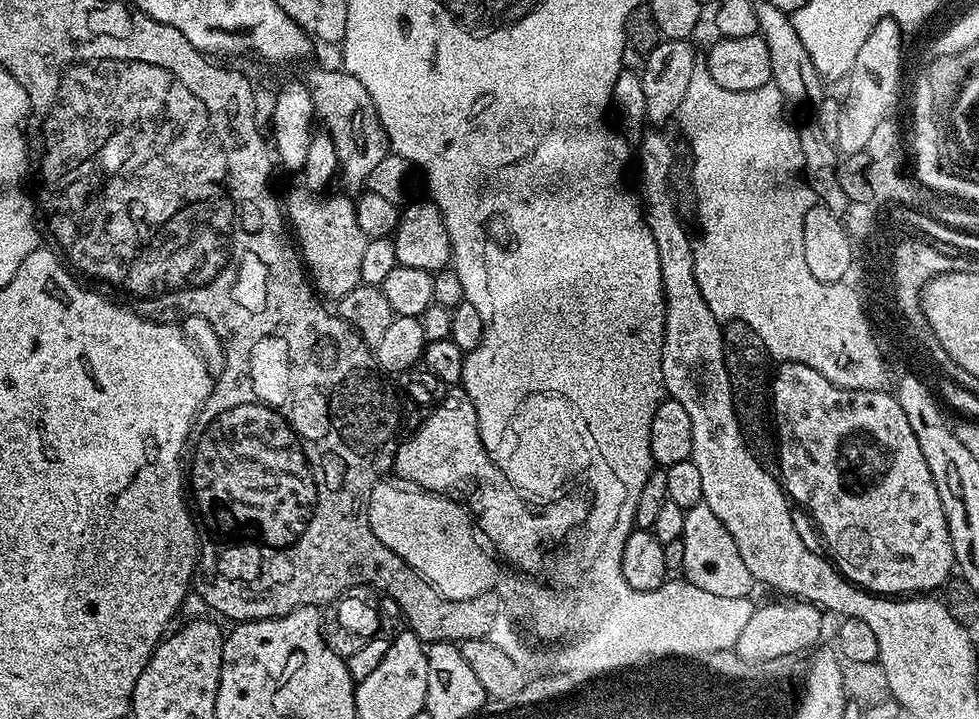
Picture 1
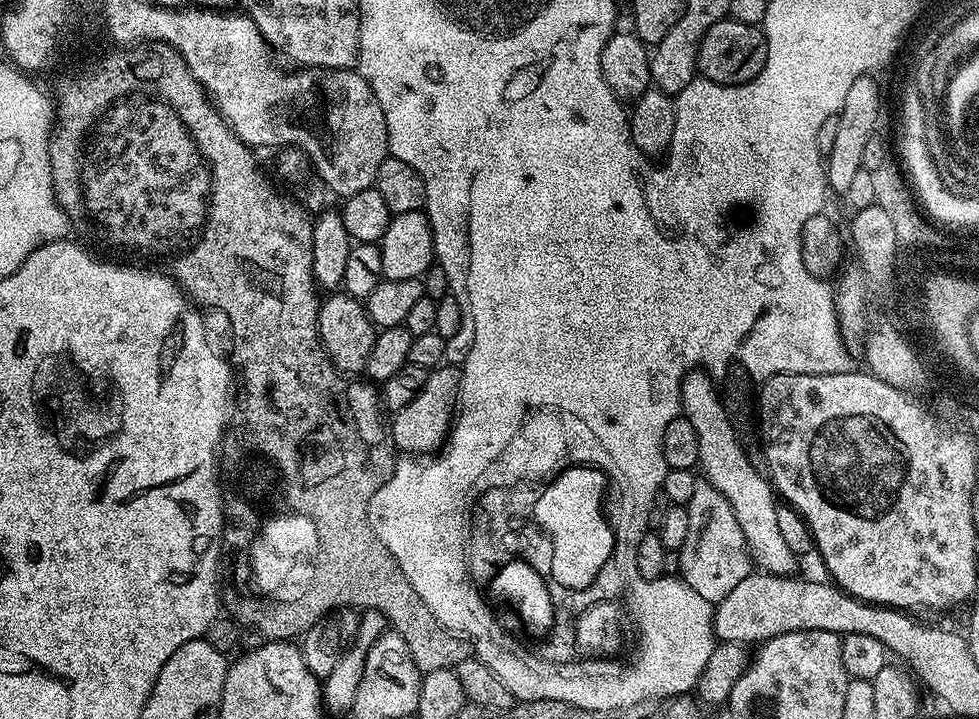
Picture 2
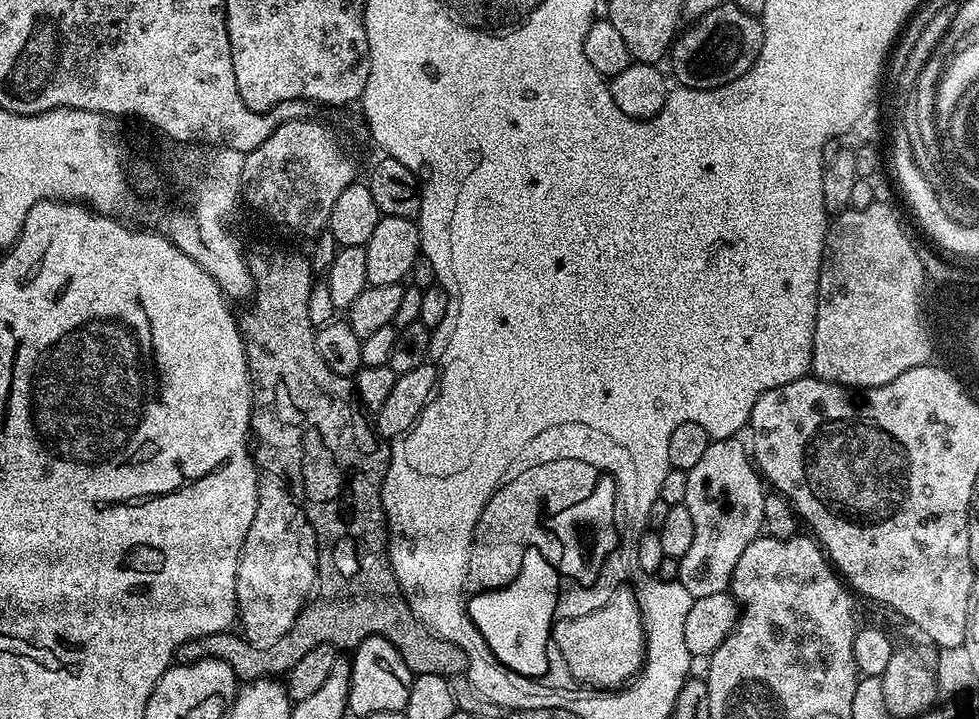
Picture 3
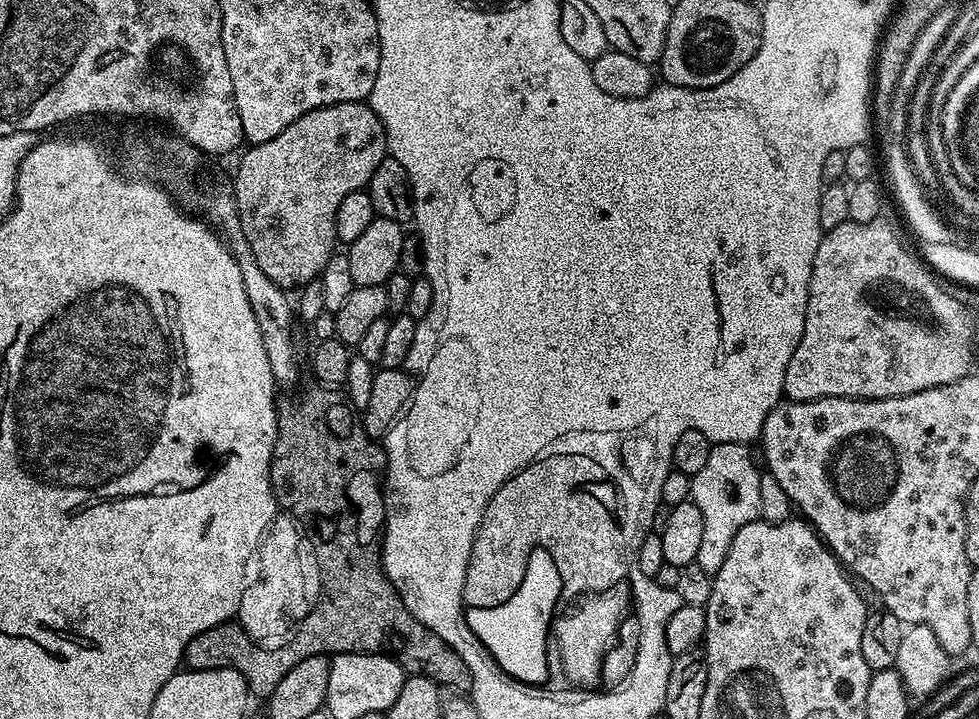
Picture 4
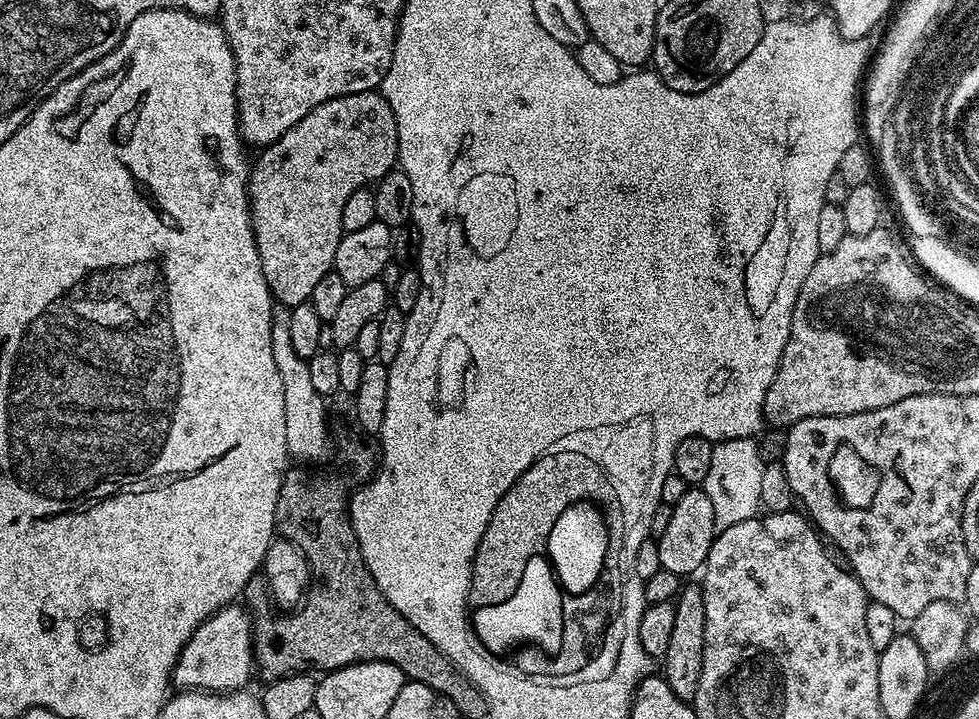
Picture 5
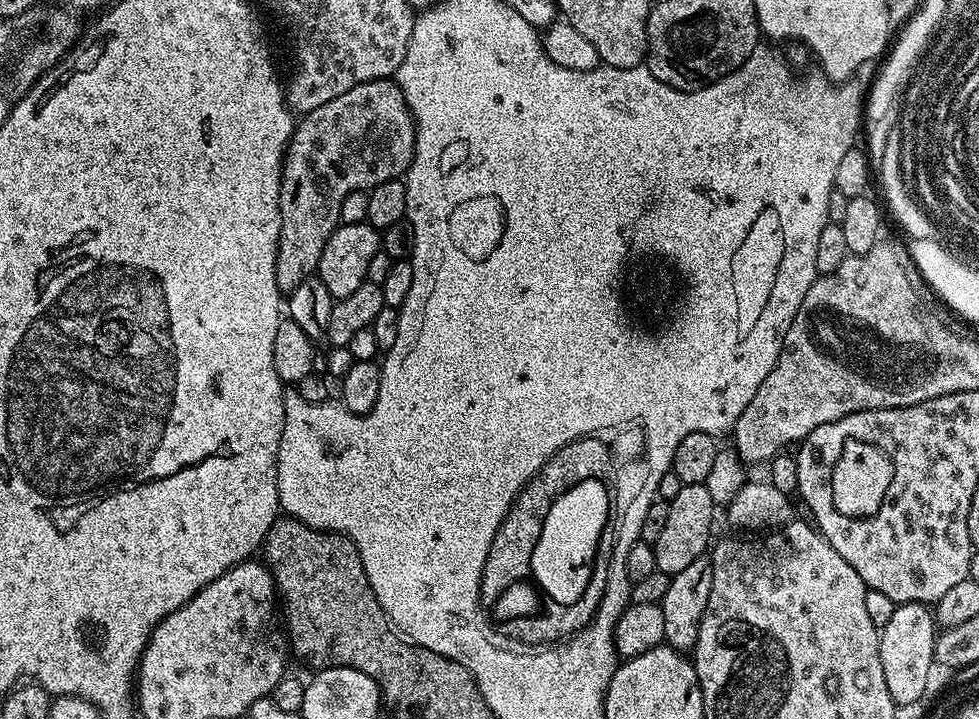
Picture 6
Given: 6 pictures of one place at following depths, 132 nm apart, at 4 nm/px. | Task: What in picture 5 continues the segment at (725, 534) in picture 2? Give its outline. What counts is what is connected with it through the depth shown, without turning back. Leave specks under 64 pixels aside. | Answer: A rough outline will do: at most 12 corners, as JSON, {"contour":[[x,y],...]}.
{"contour":[[745,435],[713,443],[702,487],[717,529],[761,511],[766,460]]}

